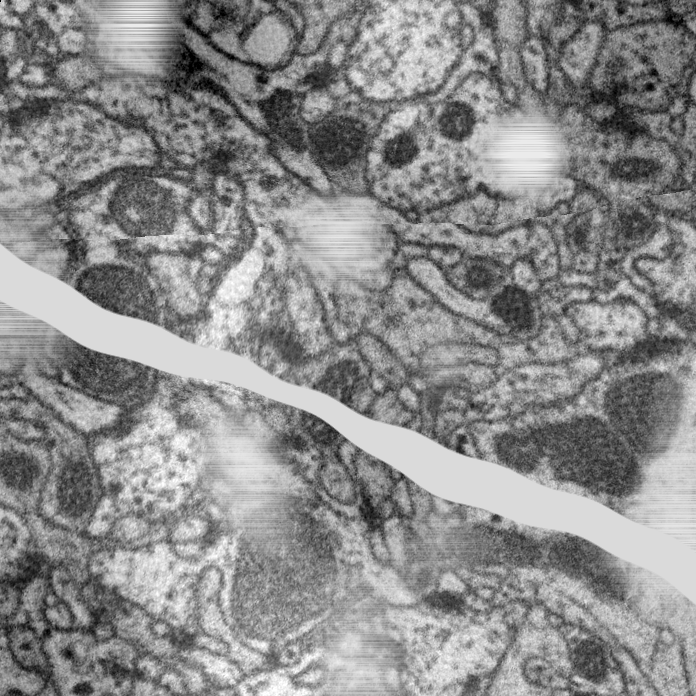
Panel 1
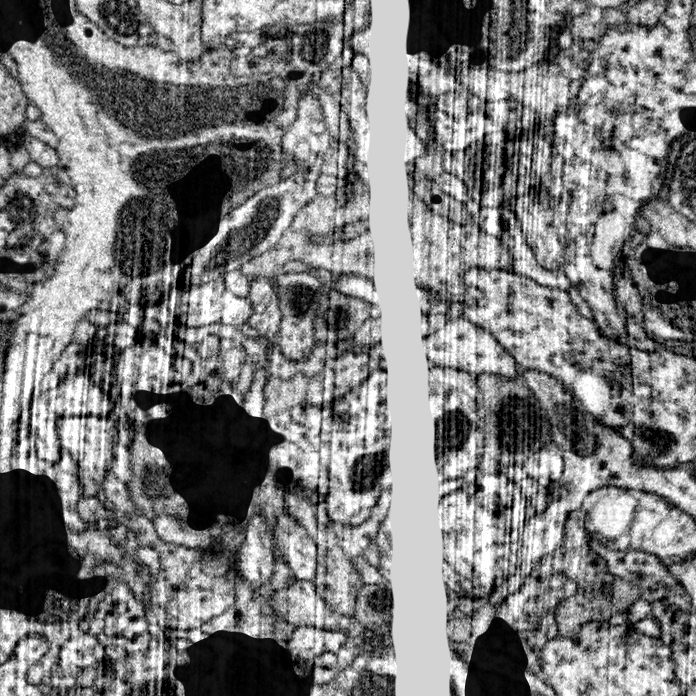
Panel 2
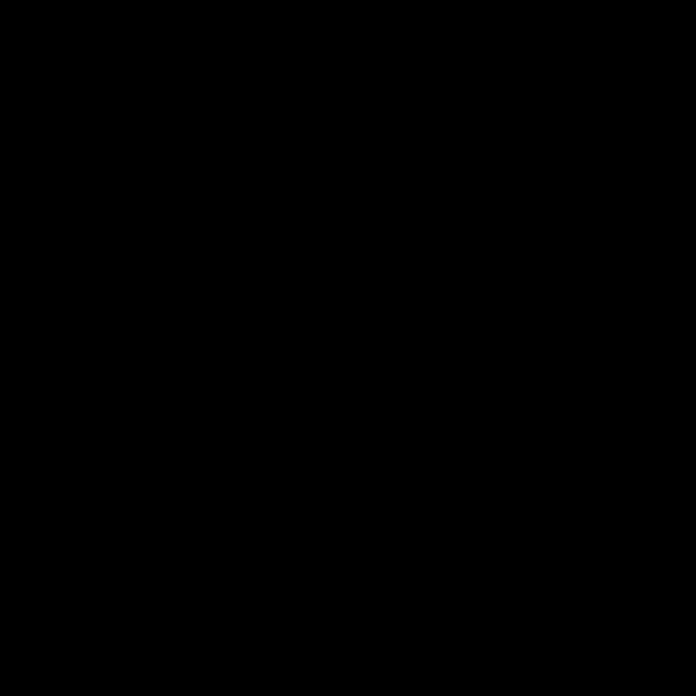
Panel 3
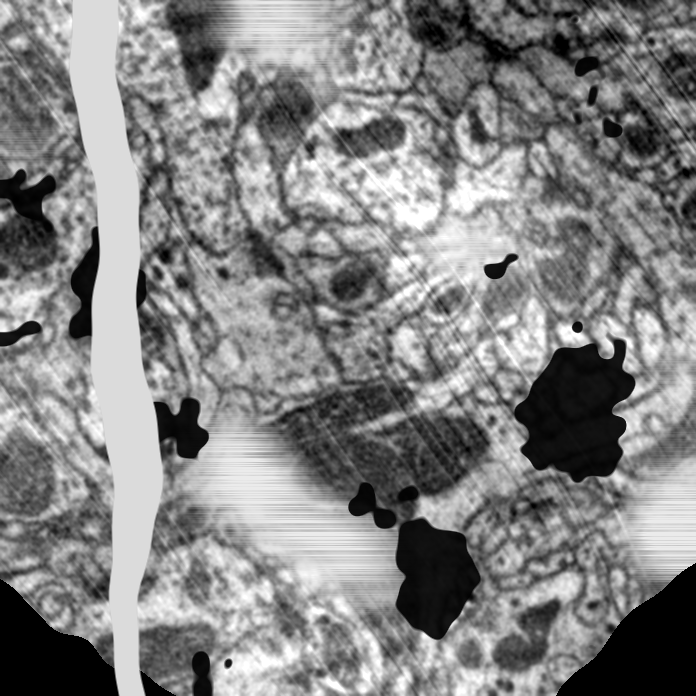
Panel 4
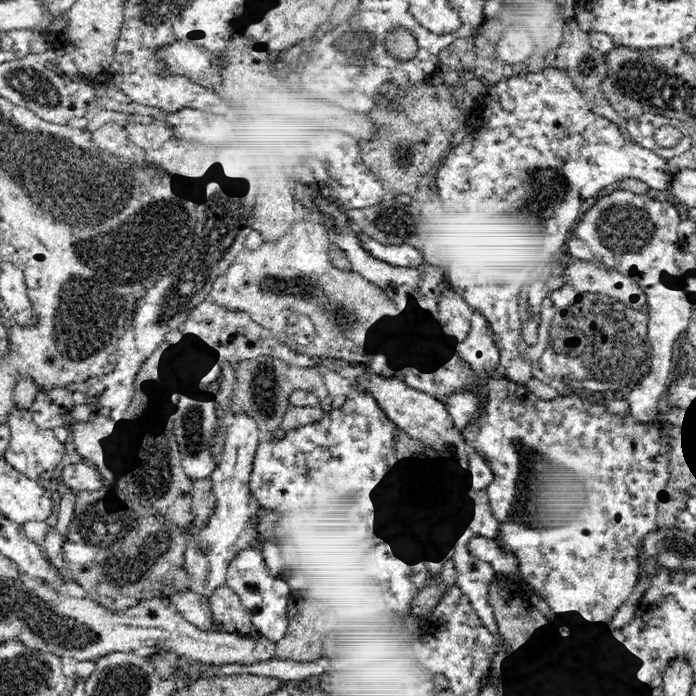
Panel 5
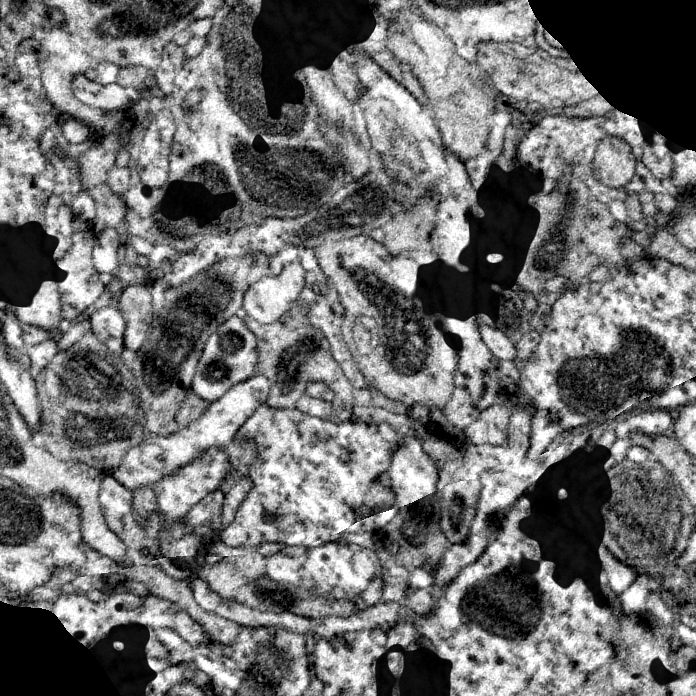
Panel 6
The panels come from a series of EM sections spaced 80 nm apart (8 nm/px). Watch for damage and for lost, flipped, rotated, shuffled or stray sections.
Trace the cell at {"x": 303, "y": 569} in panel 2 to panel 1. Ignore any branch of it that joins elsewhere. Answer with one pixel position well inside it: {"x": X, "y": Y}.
{"x": 535, "y": 66}

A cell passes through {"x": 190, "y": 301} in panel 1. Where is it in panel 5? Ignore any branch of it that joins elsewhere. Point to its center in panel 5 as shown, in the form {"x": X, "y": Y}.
{"x": 585, "y": 277}

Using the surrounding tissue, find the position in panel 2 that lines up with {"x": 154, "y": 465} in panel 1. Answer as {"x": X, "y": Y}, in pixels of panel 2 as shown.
{"x": 640, "y": 74}

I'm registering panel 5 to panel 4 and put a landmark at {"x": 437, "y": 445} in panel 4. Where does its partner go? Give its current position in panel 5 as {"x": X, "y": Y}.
{"x": 92, "y": 318}

